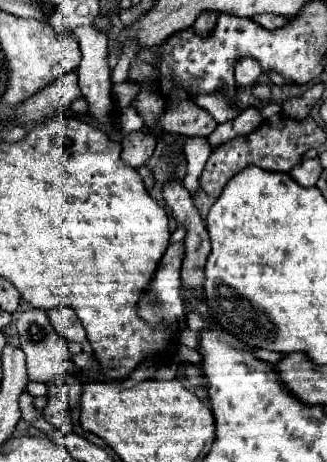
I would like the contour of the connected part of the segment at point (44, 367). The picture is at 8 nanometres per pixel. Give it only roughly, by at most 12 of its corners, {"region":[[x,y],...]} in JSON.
{"region":[[45,310],[21,312],[17,336],[33,382],[79,374]]}

